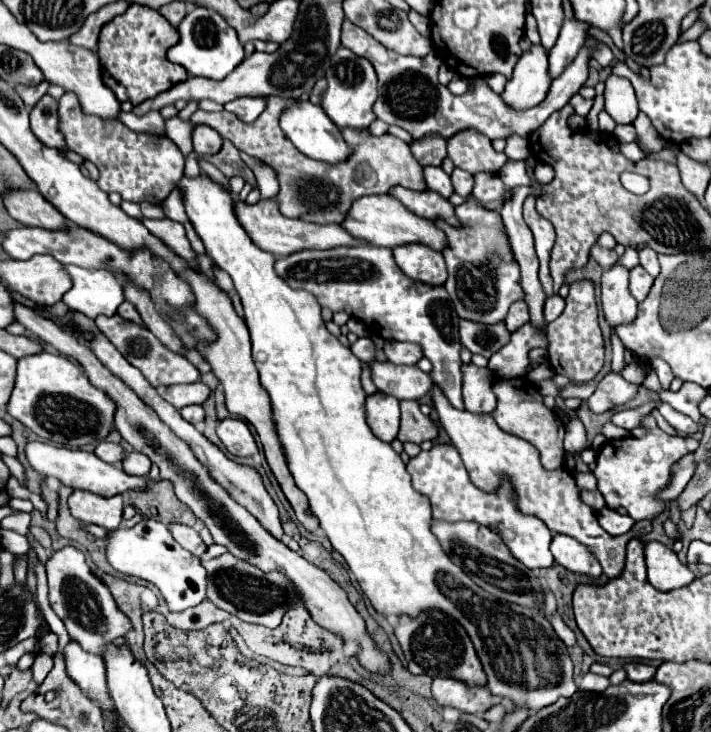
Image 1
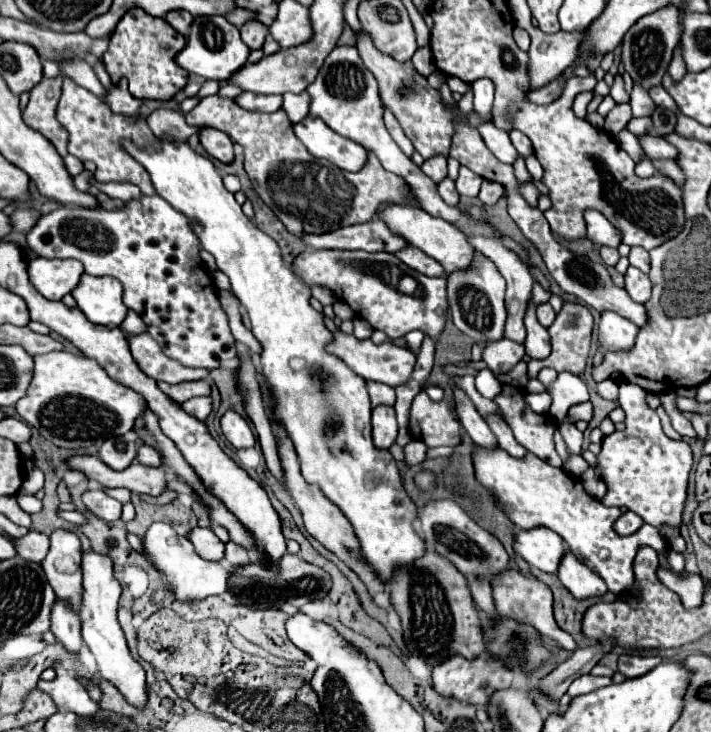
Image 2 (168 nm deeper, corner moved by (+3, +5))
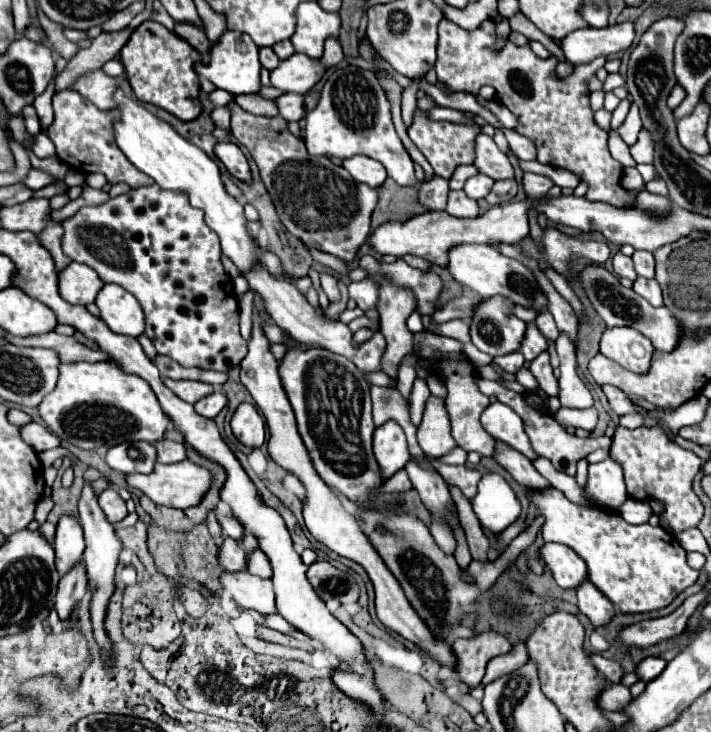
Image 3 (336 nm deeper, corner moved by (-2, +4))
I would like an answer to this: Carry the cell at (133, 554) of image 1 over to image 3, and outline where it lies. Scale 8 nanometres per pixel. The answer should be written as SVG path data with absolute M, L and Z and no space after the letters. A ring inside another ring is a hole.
M222 571L220 585L240 607L256 609L264 615L276 609L270 579L254 577L248 571L236 571L236 573Z

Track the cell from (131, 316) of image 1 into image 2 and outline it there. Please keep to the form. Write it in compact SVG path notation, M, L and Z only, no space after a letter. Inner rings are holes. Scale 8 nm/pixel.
M129 310L125 322L121 324L121 330L123 330L127 336L137 336L137 334L145 332L145 324L143 324L143 320L141 320L133 310Z

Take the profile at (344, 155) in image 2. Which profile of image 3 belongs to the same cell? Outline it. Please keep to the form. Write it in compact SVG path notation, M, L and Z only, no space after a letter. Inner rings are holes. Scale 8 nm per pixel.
M354 155L348 159L342 159L342 167L360 183L366 183L370 187L380 187L386 181L386 169L382 163L366 157L366 155Z

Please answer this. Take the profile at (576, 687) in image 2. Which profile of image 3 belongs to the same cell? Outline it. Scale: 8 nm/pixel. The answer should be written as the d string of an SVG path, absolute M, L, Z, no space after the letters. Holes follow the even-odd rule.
M610 683L602 695L598 695L598 705L602 705L604 711L614 713L616 709L620 709L622 705L626 705L632 699L630 691L626 685L622 683Z

